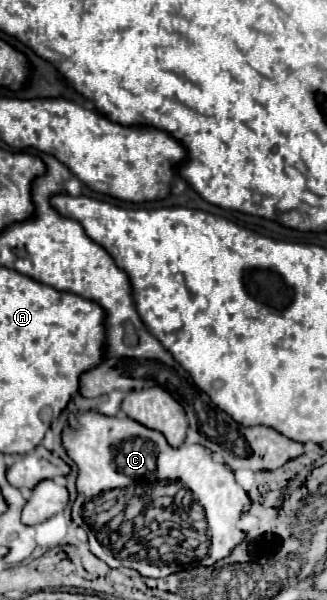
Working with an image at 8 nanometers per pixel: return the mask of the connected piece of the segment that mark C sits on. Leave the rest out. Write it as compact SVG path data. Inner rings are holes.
M86 411L76 415L76 425L70 427L70 433L62 431L62 447L68 453L68 457L78 465L78 477L76 477L76 489L78 497L72 503L72 521L76 525L86 525L82 519L82 503L88 499L98 497L106 489L116 487L128 487L130 483L152 483L152 479L180 479L186 489L192 491L194 499L202 505L206 513L206 525L208 525L208 537L210 547L206 557L190 561L188 565L174 559L172 563L166 563L164 567L154 567L150 561L144 559L130 559L112 553L106 545L102 545L96 535L90 531L90 551L106 561L110 567L132 567L144 577L166 577L170 573L198 567L198 565L212 565L218 559L224 559L234 545L238 545L244 539L244 533L236 529L236 521L242 515L242 507L250 503L246 491L234 481L234 475L230 467L214 461L202 445L180 445L178 449L172 449L166 439L152 429L142 427L134 419L128 417L104 417L94 411Z

